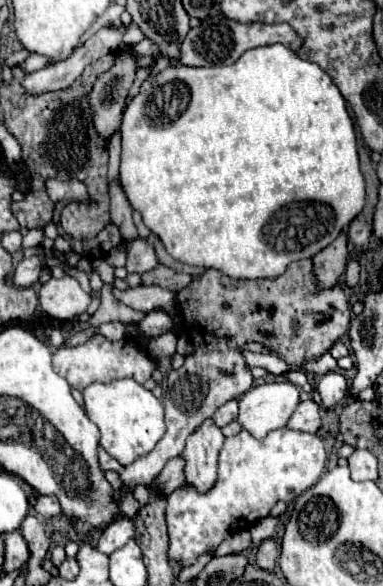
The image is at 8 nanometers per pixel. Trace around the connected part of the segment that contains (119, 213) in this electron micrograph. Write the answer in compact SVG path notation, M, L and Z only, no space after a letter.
M109 181L109 197L111 197L111 221L119 227L125 241L137 239L137 229L131 221L131 205L123 193L123 187L119 181Z

